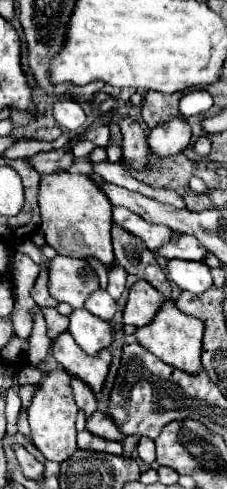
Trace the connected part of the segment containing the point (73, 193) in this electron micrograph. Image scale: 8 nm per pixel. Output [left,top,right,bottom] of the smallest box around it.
[37,175,115,265]

